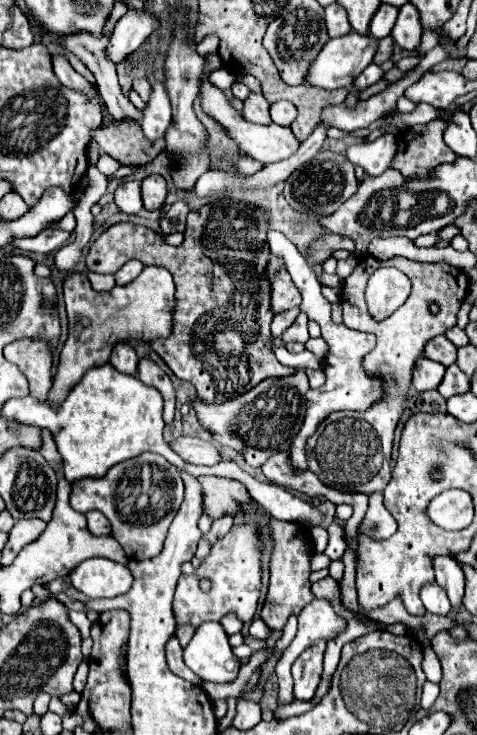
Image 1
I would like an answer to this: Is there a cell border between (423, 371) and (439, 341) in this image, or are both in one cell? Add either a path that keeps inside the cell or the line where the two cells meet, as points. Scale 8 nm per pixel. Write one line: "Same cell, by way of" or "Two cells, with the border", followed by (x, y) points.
Two cells, with the border (424, 355), (426, 356), (426, 358), (430, 358), (430, 360), (435, 360), (436, 362), (440, 362), (440, 364), (443, 364), (447, 367)

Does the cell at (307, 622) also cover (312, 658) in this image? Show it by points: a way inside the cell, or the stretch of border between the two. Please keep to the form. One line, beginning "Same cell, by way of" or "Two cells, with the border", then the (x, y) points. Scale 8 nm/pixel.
Two cells, with the border (294, 699), (291, 669), (296, 658), (302, 652), (305, 652), (306, 648), (312, 646), (312, 644), (319, 642), (327, 643)

